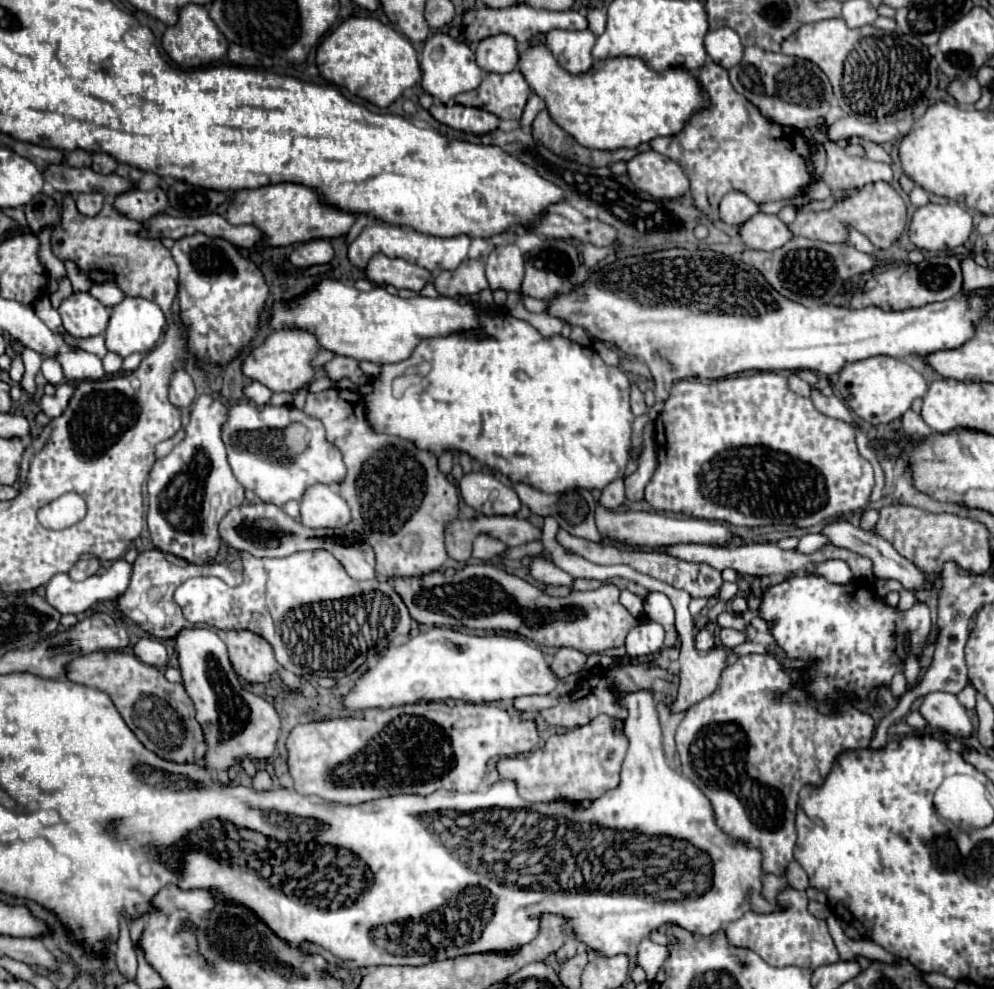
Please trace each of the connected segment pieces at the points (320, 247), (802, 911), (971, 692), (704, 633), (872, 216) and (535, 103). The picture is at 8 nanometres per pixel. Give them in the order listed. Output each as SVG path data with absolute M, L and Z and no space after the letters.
M324 239L318 241L308 241L308 243L300 243L294 247L294 251L290 253L290 263L294 267L312 267L312 265L324 265L332 259L334 251L332 245Z
M784 889L778 899L780 905L788 905L786 911L780 913L770 913L770 915L760 915L760 913L744 913L740 919L728 923L726 935L728 943L734 947L746 947L758 953L768 965L774 967L786 967L786 965L796 965L802 969L814 971L820 965L832 965L836 963L838 951L834 947L834 941L828 933L826 921L816 919L814 915L808 913L808 897L806 891L796 891L796 889Z
M966 685L960 693L958 693L958 701L966 707L966 709L974 709L976 707L976 689L972 685Z
M708 627L700 629L698 635L696 635L696 647L698 647L700 651L710 651L714 645L716 645L716 643L714 643L714 633L712 633Z
M876 181L864 185L856 195L837 203L829 210L819 213L813 211L798 213L792 231L806 239L820 239L826 243L844 245L848 243L850 229L856 229L862 235L866 235L876 249L888 249L902 235L904 227L906 227L906 205L902 197L888 183Z
M532 95L530 101L526 103L526 109L524 109L524 115L522 115L520 121L522 121L524 125L530 125L530 123L534 121L534 117L536 117L544 107L546 107L546 103L544 103L538 95Z

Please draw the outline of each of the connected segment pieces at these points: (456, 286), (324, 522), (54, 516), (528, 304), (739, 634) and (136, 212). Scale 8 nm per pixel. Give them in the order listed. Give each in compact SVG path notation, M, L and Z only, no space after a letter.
M466 259L454 271L442 271L434 279L434 287L444 297L460 297L460 295L476 295L488 289L488 281L484 275L484 263L480 259Z
M312 485L300 499L302 525L318 527L344 527L350 523L350 507L332 485Z
M66 493L48 505L38 509L40 523L48 529L66 529L78 521L82 521L86 515L86 503L78 493Z
M526 297L526 299L524 299L524 307L526 307L528 311L532 311L532 313L546 313L548 307L550 307L550 303L538 301L538 299L532 299L532 297Z
M722 629L720 631L720 641L722 641L724 647L734 649L734 647L742 645L744 641L748 641L748 635L746 635L746 631L738 631L738 629Z
M130 189L130 191L120 193L114 199L114 209L134 221L146 221L146 219L162 213L164 205L166 205L166 193L160 189L156 189L156 191Z

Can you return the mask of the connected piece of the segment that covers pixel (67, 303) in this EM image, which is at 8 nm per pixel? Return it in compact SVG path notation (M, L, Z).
M88 291L72 293L68 299L64 299L60 303L58 313L60 313L62 325L68 329L68 333L72 333L76 337L100 335L100 333L104 333L104 329L110 321L110 309L104 307Z

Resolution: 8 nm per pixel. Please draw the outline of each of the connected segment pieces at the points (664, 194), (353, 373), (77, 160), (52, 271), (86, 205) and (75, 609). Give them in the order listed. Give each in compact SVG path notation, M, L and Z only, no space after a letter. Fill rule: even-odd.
M656 151L630 159L628 175L638 189L646 189L646 193L658 199L678 199L690 191L690 179L684 169Z
M334 357L328 363L324 363L324 371L332 381L338 381L342 377L350 377L354 383L362 385L368 381L368 377L360 371L358 361L350 357Z
M74 149L66 153L66 163L72 167L90 167L90 153L82 149Z
M46 225L40 233L36 233L38 241L40 241L40 247L38 247L38 259L40 263L44 265L44 269L48 271L50 277L54 279L60 279L66 275L66 269L64 269L64 263L52 253L52 247L50 247L50 235L52 235L52 229L54 225Z
M80 193L76 197L76 207L84 215L98 215L104 207L104 195L102 193Z
M124 559L114 561L108 569L102 571L102 575L96 573L96 575L84 579L84 581L72 581L66 573L56 573L56 575L48 581L48 585L46 585L46 601L48 601L54 609L58 609L60 613L74 613L74 615L76 615L76 613L84 613L84 611L88 611L94 603L120 597L120 595L126 591L128 583L130 583L130 573L132 573L132 565L126 563Z

